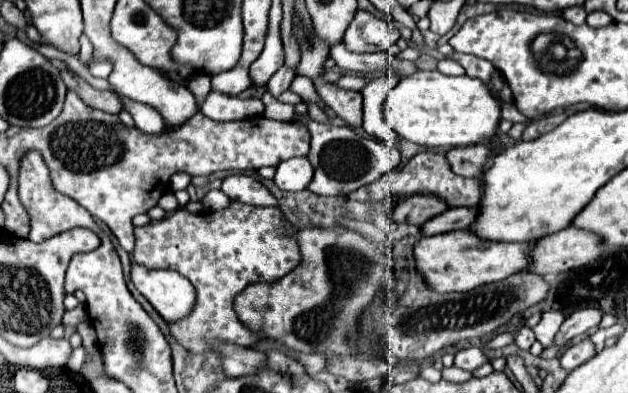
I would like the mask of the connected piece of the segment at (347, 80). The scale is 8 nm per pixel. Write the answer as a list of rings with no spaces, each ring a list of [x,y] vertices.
[[[341,76],[341,78],[335,82],[335,86],[343,88],[343,90],[361,90],[367,82],[369,82],[369,80],[359,78],[359,76]]]

